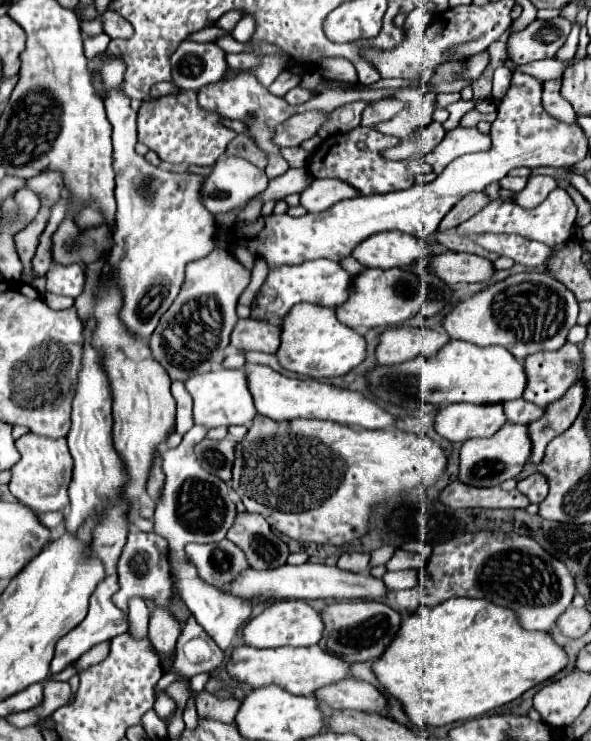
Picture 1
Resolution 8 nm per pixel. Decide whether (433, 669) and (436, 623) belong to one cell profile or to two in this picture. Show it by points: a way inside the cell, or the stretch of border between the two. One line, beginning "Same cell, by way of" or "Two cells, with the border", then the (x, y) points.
Same cell, by way of (444, 669)

